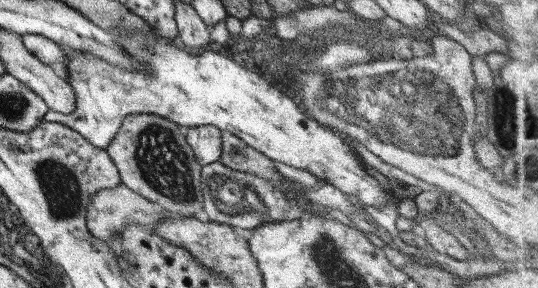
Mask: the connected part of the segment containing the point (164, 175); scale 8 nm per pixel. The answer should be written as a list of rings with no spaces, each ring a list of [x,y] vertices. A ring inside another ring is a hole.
[[[152,113],[131,114],[106,151],[121,175],[121,183],[172,215],[188,218],[205,215],[201,188],[201,165],[186,141],[186,127]]]

